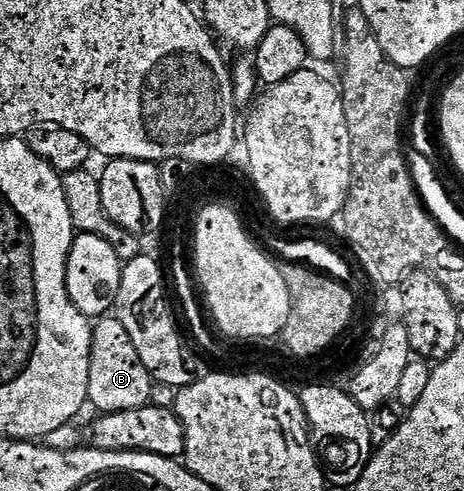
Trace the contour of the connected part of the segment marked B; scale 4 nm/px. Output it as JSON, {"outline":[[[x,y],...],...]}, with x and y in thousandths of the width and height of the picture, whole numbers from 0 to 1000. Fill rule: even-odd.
{"outline":[[[254,644],[216,646],[203,658],[196,676],[188,792],[194,825],[198,829],[205,825],[213,839],[291,835],[293,829],[328,817],[325,784],[330,784],[328,766],[313,749],[313,741],[304,741],[304,725],[295,725],[295,709],[287,709],[287,692],[278,692],[278,676],[269,676],[269,660],[261,660]]]}

